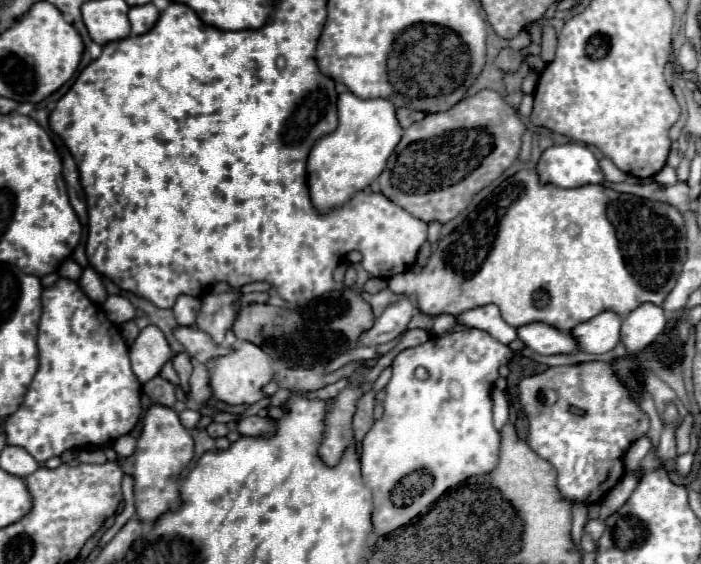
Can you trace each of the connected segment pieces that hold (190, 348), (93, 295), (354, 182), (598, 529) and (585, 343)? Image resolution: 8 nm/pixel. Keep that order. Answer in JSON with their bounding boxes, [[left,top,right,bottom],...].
[[174,327,228,363],[80,267,106,305],[308,91,404,211],[584,519,604,541],[572,311,622,353]]

